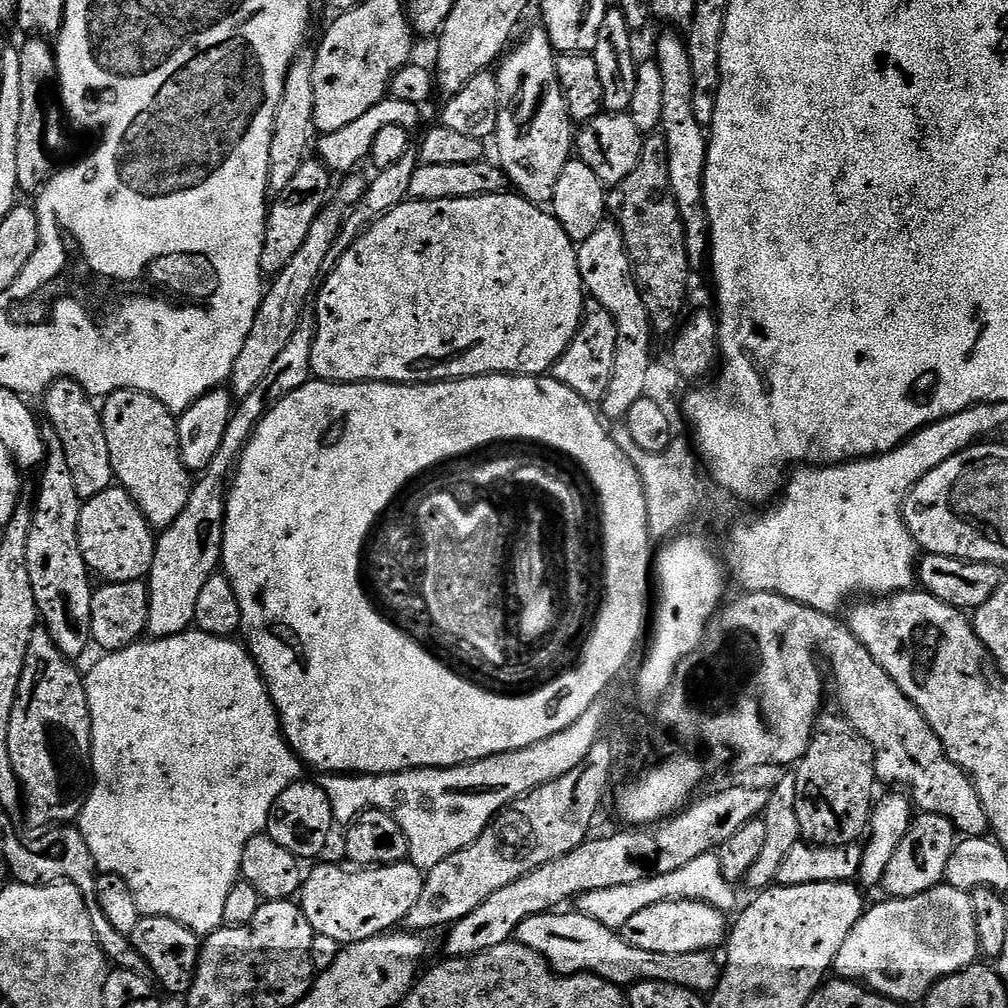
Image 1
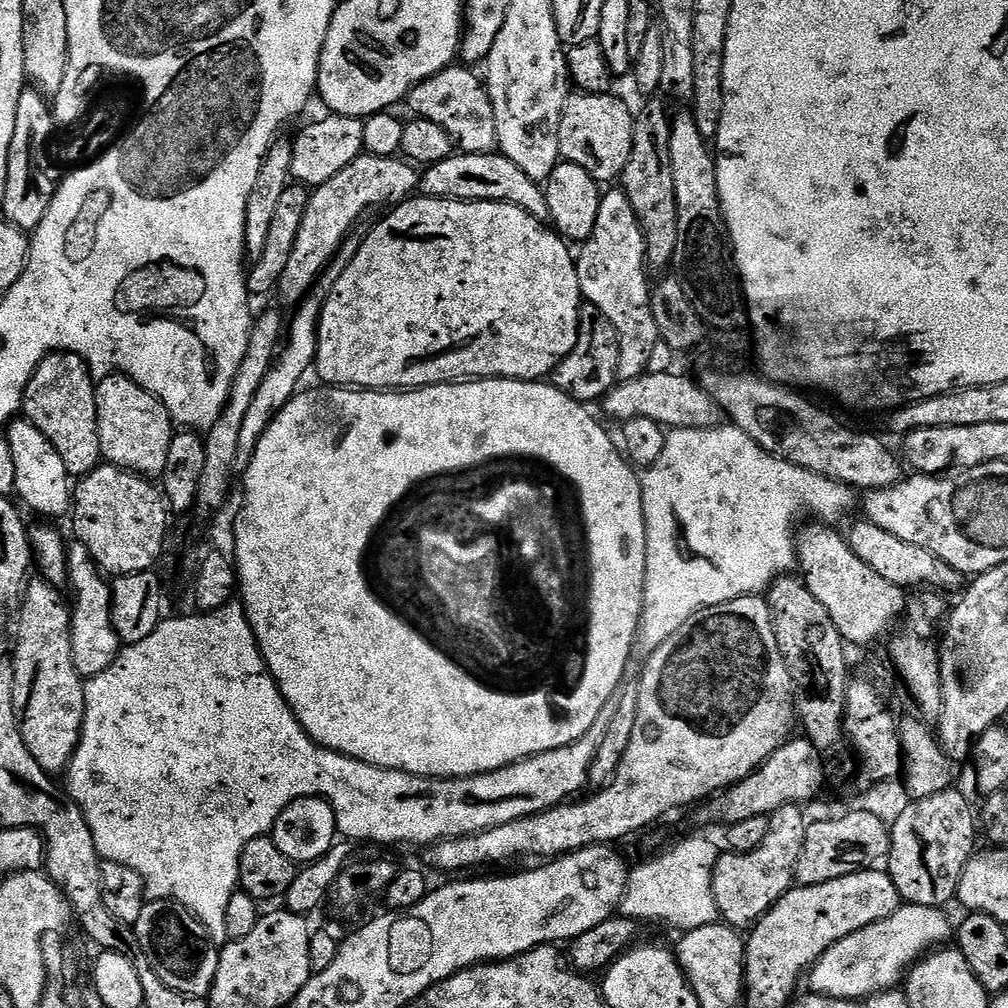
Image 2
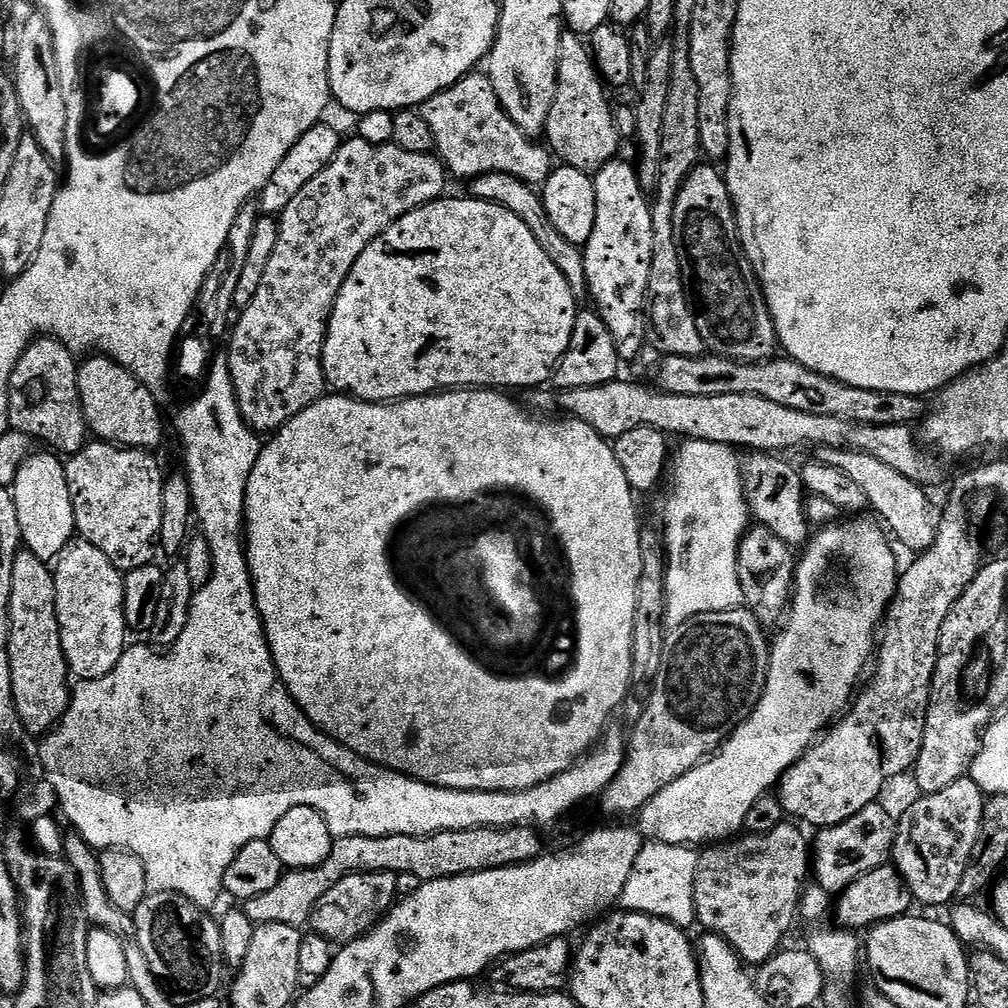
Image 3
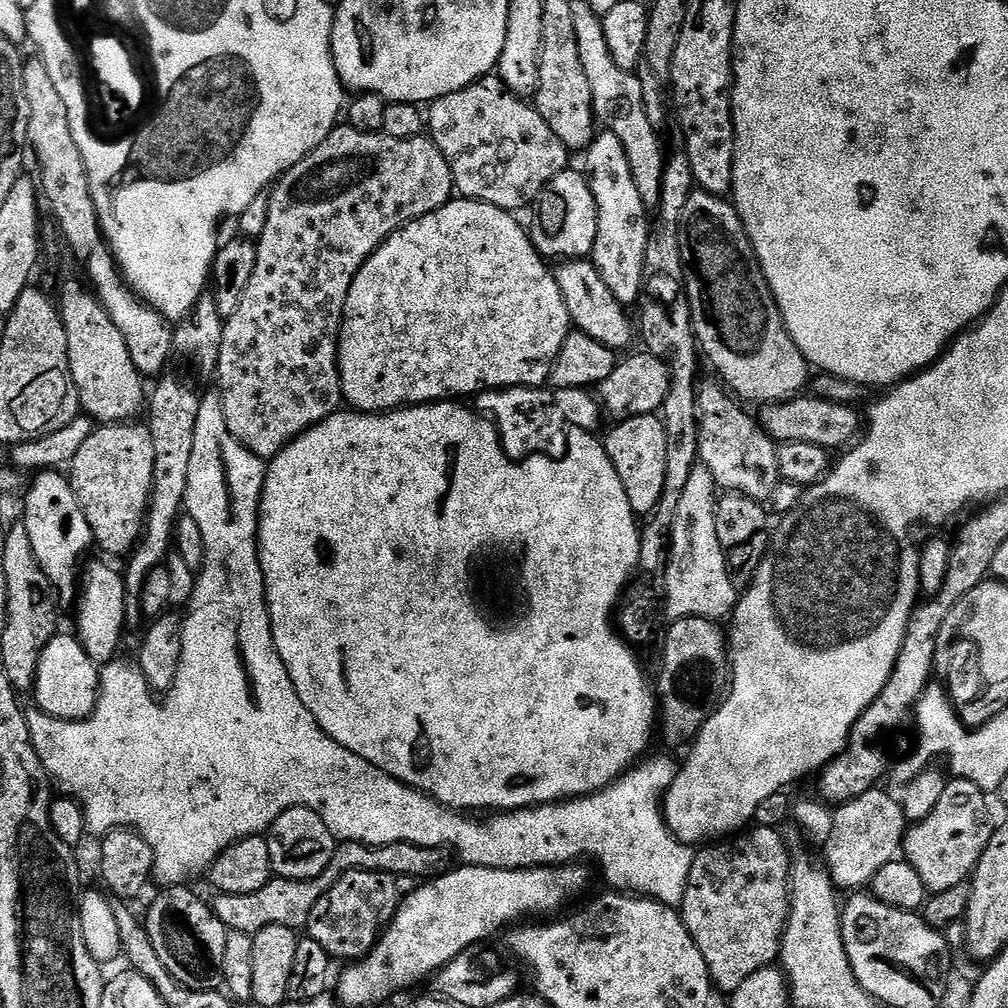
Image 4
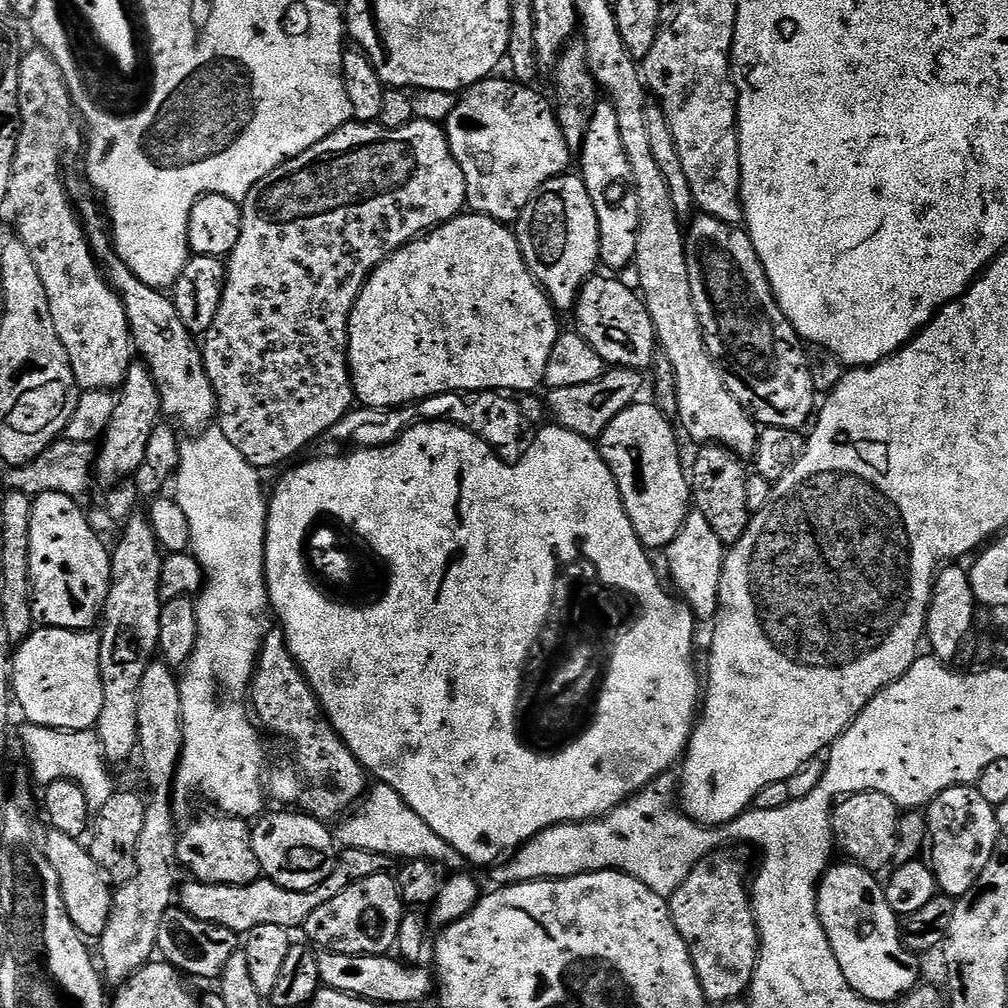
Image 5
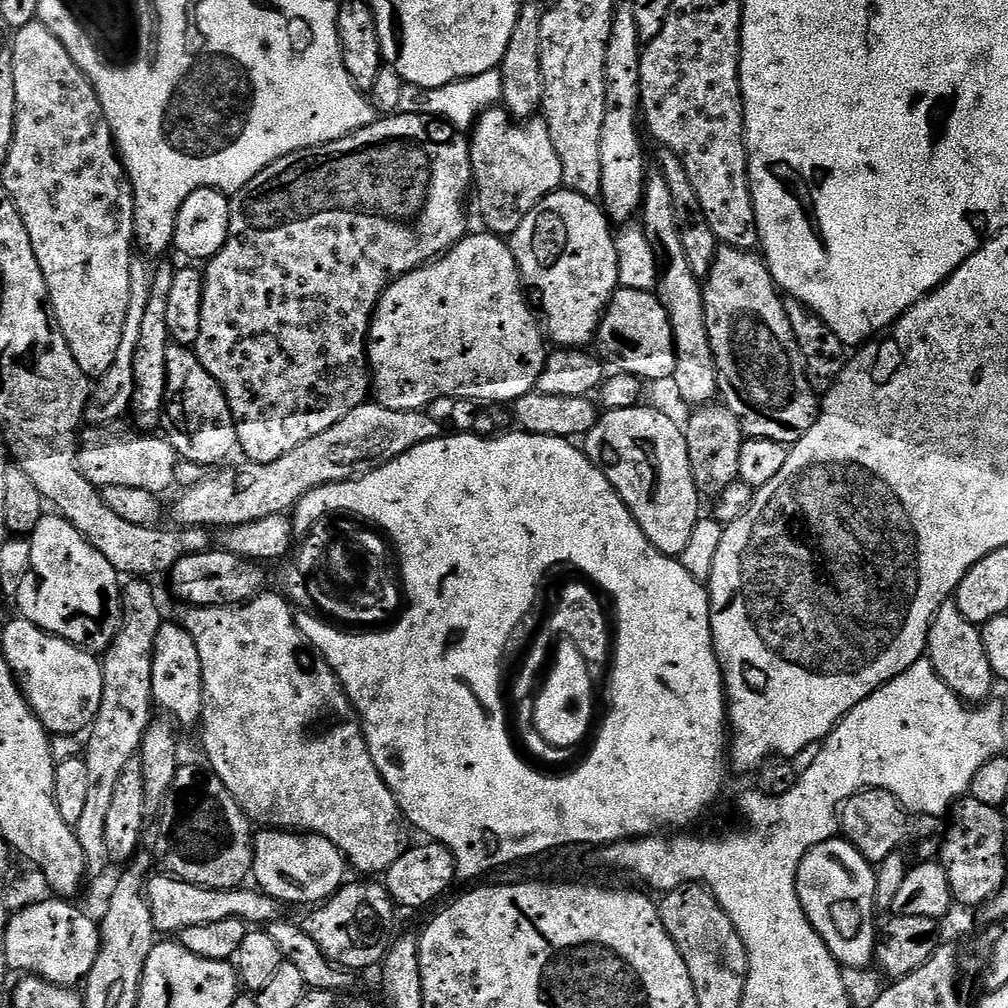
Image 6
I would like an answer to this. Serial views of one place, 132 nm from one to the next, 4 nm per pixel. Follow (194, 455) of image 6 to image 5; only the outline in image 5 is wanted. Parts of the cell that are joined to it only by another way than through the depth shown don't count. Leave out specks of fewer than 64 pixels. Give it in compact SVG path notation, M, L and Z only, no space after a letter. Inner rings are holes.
M88 200L79 201L78 215L87 231L88 245L92 248L96 263L100 265L100 271L104 273L108 285L120 295L128 319L128 335L139 359L154 378L160 395L161 413L181 429L184 427L188 434L203 432L217 419L218 413L216 395L208 377L206 356L197 337L186 330L182 318L178 318L178 310L171 295L159 288L146 286L146 282L138 278L134 270L126 266L126 262L122 262L122 258L116 253L101 209L99 212Z

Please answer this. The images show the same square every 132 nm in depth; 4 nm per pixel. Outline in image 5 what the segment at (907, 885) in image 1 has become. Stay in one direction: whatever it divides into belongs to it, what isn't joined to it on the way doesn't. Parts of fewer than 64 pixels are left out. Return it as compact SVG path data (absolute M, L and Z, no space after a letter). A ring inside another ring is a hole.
M959 784L939 792L926 808L927 843L926 863L936 879L937 889L943 895L965 896L978 882L994 846L998 842L1000 827L996 821L996 808L975 788Z

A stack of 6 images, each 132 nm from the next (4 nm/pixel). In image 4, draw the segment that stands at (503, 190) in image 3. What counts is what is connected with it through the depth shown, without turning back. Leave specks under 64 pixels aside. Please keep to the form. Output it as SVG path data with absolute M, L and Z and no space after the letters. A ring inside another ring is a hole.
M591 259L566 260L557 263L554 268L558 290L562 290L562 302L566 302L566 310L570 314L575 331L590 334L598 342L608 348L621 350L634 340L634 320L628 317L629 309L610 294L606 282L602 282L602 274L592 264Z

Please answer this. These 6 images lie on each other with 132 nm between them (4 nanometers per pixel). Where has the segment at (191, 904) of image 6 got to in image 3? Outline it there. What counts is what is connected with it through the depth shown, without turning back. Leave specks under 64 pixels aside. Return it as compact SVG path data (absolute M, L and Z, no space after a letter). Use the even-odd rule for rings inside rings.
M519 824L513 828L467 828L466 830L450 830L449 832L436 832L433 836L337 836L333 839L332 849L322 862L313 868L294 868L285 871L284 877L278 881L266 894L258 894L258 898L243 901L244 913L256 924L281 924L303 929L312 919L316 903L323 898L326 890L351 872L394 872L397 877L402 874L414 874L421 882L441 880L465 876L475 872L485 872L495 868L509 868L515 864L526 864L541 855L541 833L531 826Z

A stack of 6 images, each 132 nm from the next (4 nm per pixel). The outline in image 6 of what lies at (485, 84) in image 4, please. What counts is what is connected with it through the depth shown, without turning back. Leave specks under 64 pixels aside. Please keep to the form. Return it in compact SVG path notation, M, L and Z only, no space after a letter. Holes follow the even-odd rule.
M503 107L487 108L471 129L468 149L476 204L484 219L483 227L494 236L511 238L539 200L561 191L562 162L558 162L543 118L517 122Z

